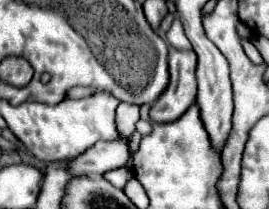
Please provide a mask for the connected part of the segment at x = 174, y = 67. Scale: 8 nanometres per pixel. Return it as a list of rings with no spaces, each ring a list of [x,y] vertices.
[[[170,47],[170,85],[150,109],[156,123],[172,123],[196,103],[196,53]]]

